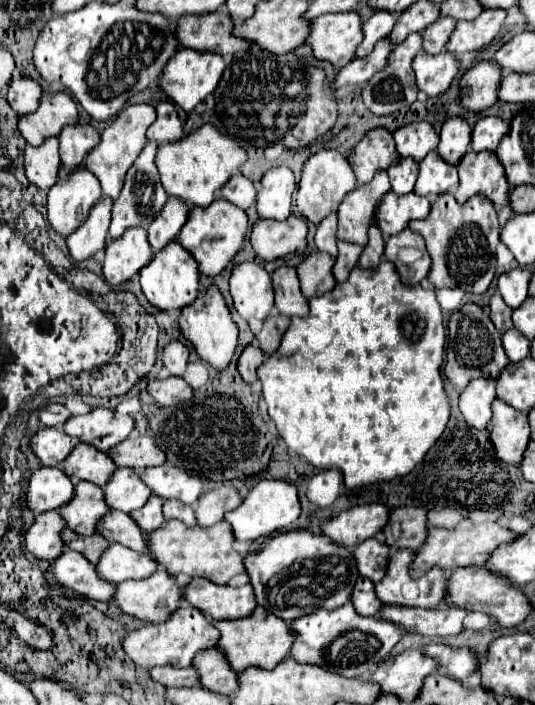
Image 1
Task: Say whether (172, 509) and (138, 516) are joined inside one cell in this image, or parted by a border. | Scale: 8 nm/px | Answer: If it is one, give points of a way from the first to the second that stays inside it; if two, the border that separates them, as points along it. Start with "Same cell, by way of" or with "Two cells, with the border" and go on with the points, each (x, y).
Two cells, with the border (163, 500), (162, 511), (165, 520)

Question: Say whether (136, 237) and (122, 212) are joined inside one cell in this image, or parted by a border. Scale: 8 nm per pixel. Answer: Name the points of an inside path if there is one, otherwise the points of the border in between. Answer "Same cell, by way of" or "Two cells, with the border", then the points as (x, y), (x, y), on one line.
Two cells, with the border (110, 239), (117, 239), (118, 237), (121, 237), (128, 229), (131, 229), (132, 227), (142, 227), (142, 229), (147, 230)

